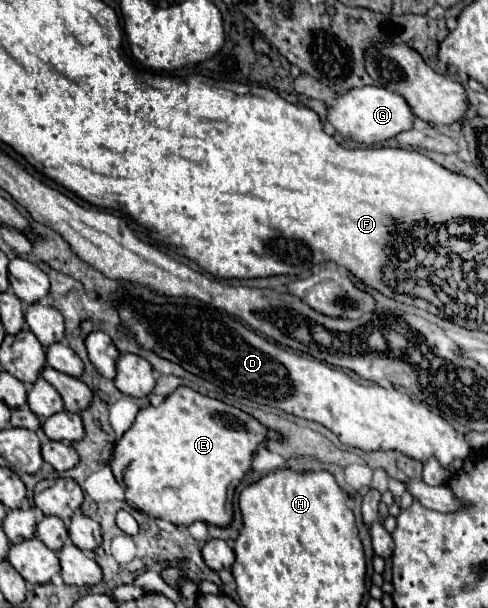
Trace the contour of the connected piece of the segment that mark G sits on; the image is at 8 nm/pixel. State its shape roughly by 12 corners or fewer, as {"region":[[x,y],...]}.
{"region":[[351,88],[327,106],[345,140],[377,144],[413,128],[397,92]]}

